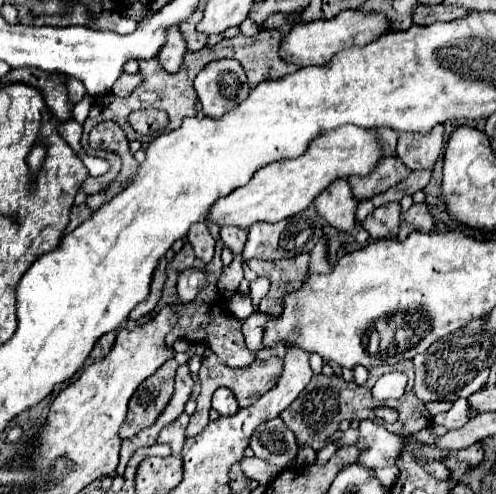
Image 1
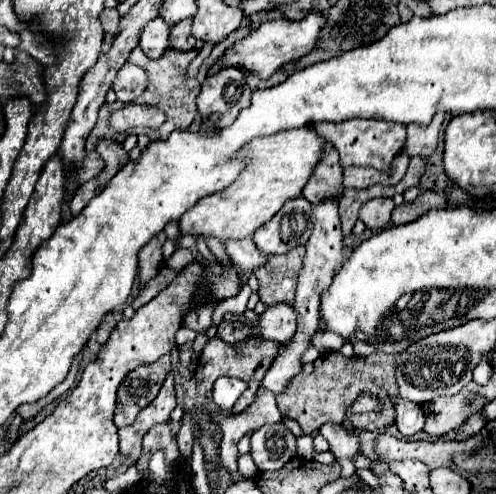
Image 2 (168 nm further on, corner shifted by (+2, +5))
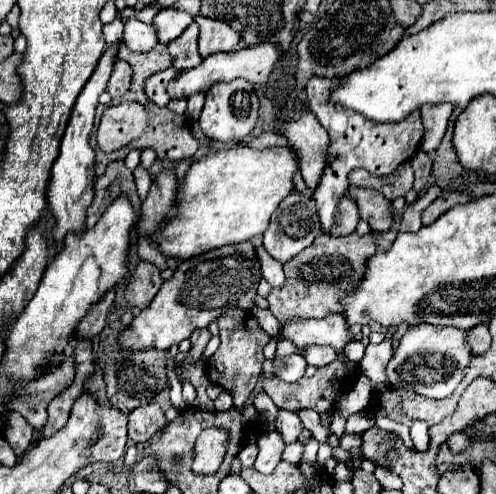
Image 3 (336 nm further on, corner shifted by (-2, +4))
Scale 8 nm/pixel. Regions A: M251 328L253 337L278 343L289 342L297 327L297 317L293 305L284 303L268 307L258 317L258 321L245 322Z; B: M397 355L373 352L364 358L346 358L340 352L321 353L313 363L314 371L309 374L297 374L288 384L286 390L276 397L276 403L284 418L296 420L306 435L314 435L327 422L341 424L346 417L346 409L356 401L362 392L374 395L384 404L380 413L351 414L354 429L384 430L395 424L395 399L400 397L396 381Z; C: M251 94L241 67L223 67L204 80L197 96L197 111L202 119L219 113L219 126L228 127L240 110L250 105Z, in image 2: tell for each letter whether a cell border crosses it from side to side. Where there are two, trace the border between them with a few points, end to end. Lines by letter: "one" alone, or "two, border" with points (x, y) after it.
A: one
B: one
C: one

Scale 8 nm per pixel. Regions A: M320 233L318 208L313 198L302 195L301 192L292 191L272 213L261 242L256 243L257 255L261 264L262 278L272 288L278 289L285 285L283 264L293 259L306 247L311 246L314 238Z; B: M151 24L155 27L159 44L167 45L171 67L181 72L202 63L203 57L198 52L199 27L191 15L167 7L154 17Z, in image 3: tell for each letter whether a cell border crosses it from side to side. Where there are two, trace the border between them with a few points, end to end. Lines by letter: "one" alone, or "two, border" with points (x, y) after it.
A: two, border (261, 242), (263, 247), (282, 264)
B: two, border (193, 22), (179, 35), (167, 46)

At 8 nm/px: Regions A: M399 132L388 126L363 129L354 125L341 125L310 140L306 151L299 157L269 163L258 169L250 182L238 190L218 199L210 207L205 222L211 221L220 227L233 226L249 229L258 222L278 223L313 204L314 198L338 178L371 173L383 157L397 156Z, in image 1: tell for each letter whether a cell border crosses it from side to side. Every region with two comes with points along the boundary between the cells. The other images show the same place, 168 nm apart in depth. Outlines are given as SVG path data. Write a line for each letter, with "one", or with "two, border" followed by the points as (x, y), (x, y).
A: two, border (370, 130), (375, 132), (376, 141), (380, 145), (383, 156)

